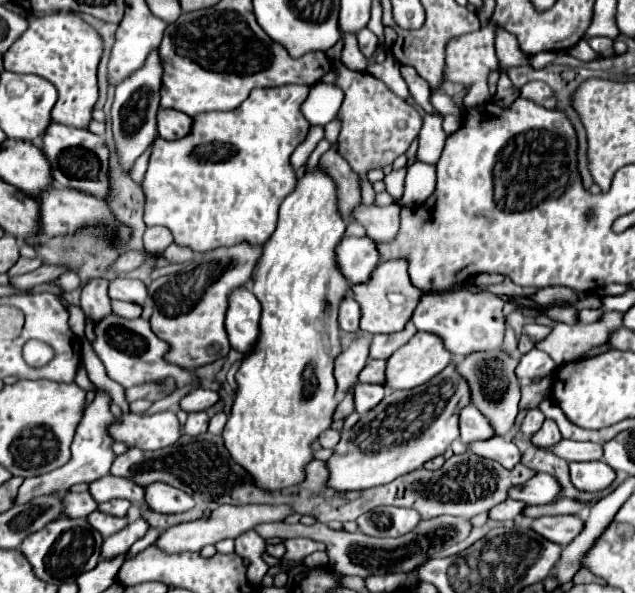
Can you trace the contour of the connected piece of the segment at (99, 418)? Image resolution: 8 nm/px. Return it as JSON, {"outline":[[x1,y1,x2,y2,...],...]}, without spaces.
{"outline":[[96,390,94,400,84,410,84,418,76,428,70,462,64,464,62,468,48,472,48,474,26,478,18,490,16,504,28,502,30,498,36,498,38,494,48,494,50,490,68,490,70,486,78,484,78,482,94,482,94,480,100,480,100,478,110,474,110,466,114,462,114,452,112,452,114,438,110,436,110,426,116,420,114,414,110,412,110,404,112,404,110,394,106,390]]}

